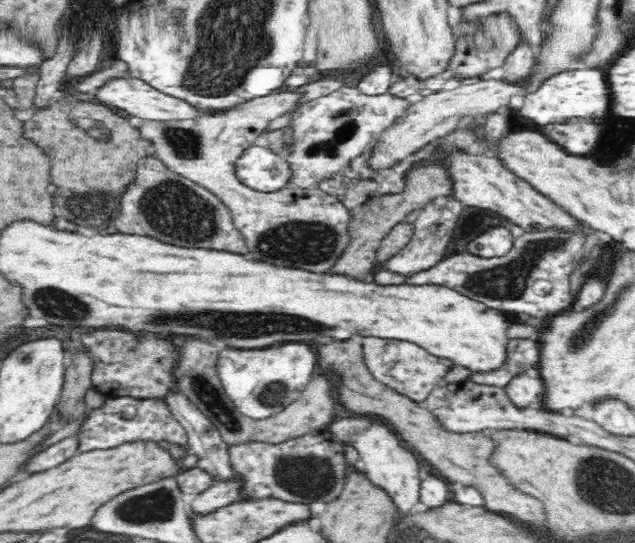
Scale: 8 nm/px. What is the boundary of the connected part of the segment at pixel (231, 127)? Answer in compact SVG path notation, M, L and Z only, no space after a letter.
M278 91L257 96L234 106L230 111L205 113L195 119L131 120L139 128L142 140L152 142L154 155L170 171L200 185L225 203L234 227L240 231L256 261L270 261L272 265L314 269L314 273L324 273L338 261L350 242L348 223L352 211L348 211L336 196L319 188L301 189L287 185L278 192L258 193L243 185L234 171L235 161L245 149L254 145L256 136L263 133L273 119L290 114L301 98L302 93Z

